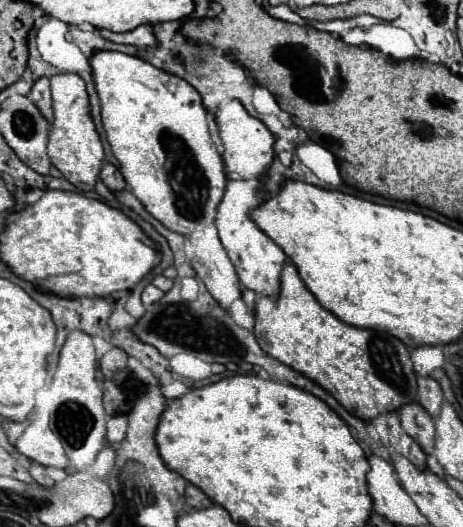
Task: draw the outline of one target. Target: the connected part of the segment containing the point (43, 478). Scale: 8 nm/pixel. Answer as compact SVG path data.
M31 464L29 474L31 474L33 480L35 480L37 484L41 484L41 486L51 486L51 484L55 484L55 482L47 476L47 470L45 470L43 466L39 466L39 464Z

